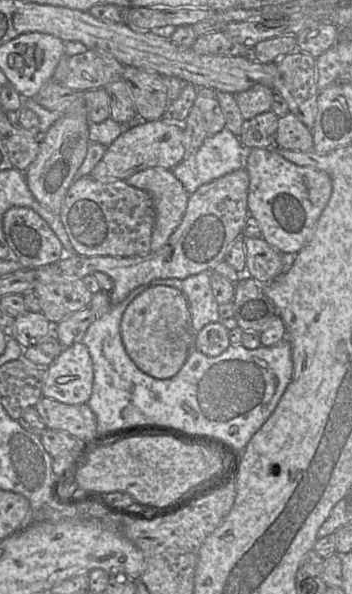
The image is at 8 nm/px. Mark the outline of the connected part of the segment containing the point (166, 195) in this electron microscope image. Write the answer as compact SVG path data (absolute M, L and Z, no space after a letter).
M153 167L141 170L125 182L147 192L155 208L151 252L159 250L179 226L185 214L189 194L172 170Z

